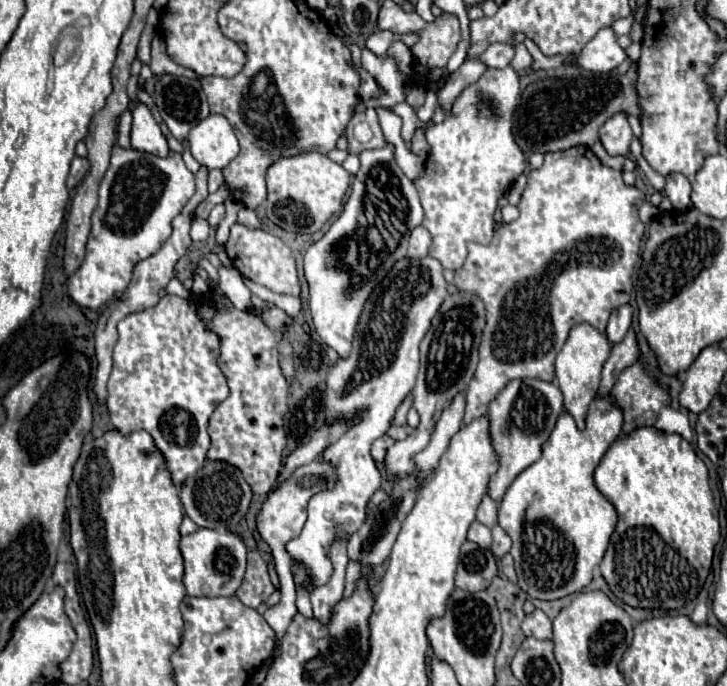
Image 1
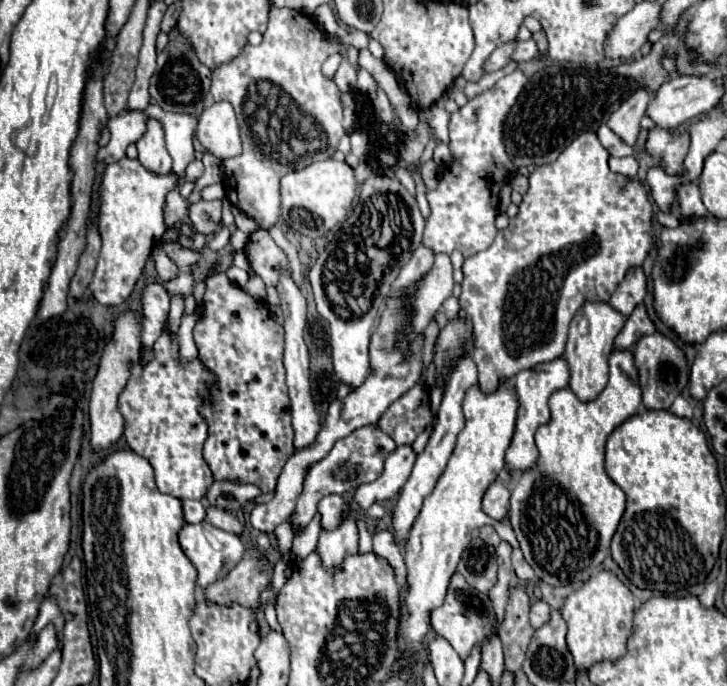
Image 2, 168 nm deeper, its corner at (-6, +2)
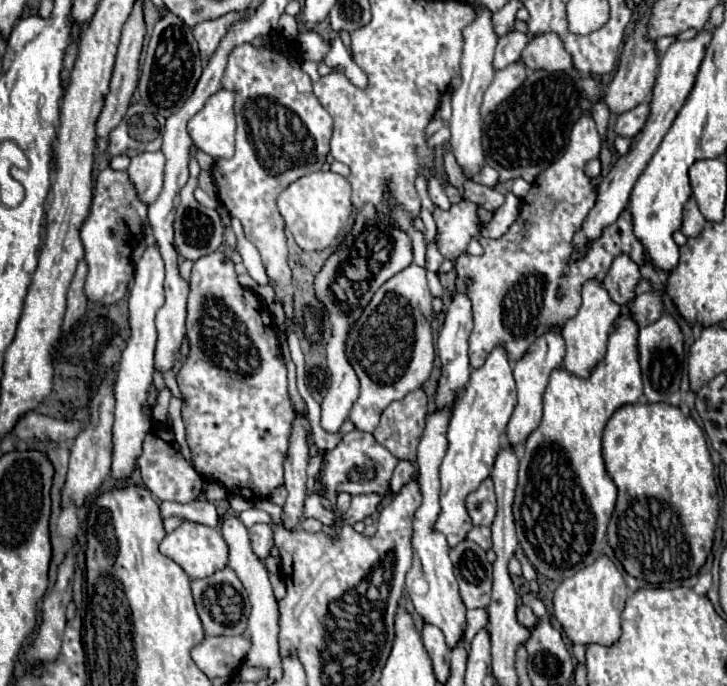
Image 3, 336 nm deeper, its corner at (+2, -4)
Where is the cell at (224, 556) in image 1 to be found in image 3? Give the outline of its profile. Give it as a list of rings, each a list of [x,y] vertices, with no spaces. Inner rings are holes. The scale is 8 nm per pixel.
[[[184,521],[178,529],[168,533],[160,543],[160,551],[172,561],[176,561],[190,579],[212,577],[218,569],[224,569],[228,565],[228,545],[224,543],[222,535],[212,527],[192,521]]]

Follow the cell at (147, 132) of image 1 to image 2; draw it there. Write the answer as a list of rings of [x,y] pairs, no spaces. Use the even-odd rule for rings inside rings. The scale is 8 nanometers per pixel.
[[[156,119],[148,121],[148,131],[136,143],[136,147],[138,147],[138,159],[148,171],[152,171],[156,175],[168,175],[170,173],[172,159],[168,157],[168,151],[164,145],[162,125]]]

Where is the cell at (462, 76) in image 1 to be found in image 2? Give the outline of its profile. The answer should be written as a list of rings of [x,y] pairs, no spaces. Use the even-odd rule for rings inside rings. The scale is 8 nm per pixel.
[[[510,41],[510,43],[504,43],[500,45],[486,61],[486,71],[496,71],[496,69],[502,69],[510,63],[510,57],[512,57],[512,49],[516,49],[516,41]]]

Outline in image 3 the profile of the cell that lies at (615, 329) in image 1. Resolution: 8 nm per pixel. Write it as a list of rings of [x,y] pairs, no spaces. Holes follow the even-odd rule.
[[[620,255],[614,259],[602,285],[610,293],[610,299],[620,307],[624,307],[636,297],[638,281],[640,281],[640,267],[632,259],[628,259],[628,255]]]

